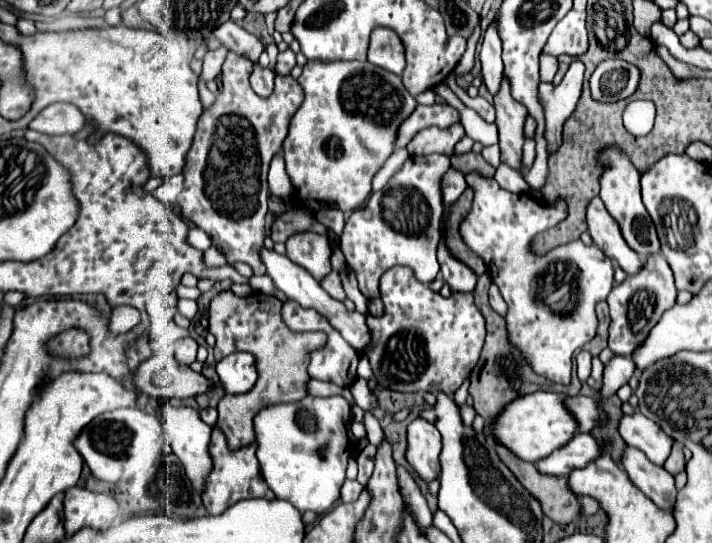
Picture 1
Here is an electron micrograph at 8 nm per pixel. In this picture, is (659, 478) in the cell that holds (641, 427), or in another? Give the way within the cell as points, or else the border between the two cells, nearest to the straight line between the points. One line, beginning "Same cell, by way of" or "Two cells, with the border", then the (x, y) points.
Two cells, with the border (628, 445), (641, 450), (653, 464), (663, 466)

